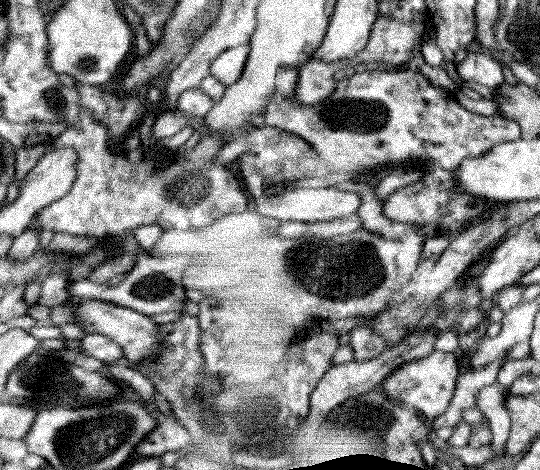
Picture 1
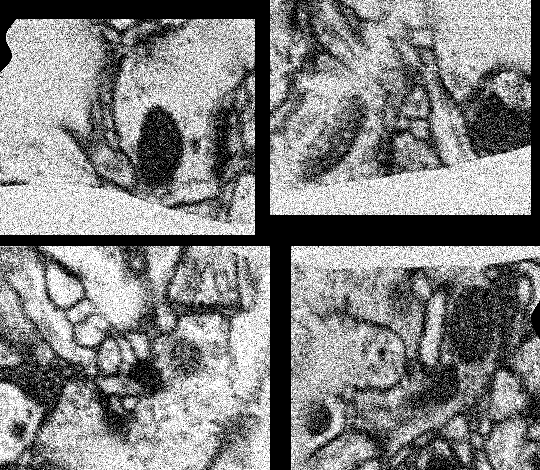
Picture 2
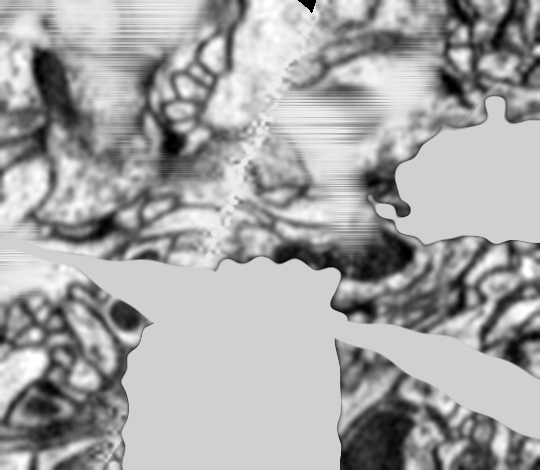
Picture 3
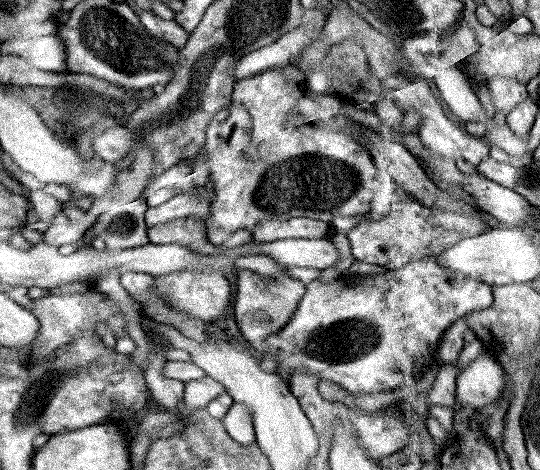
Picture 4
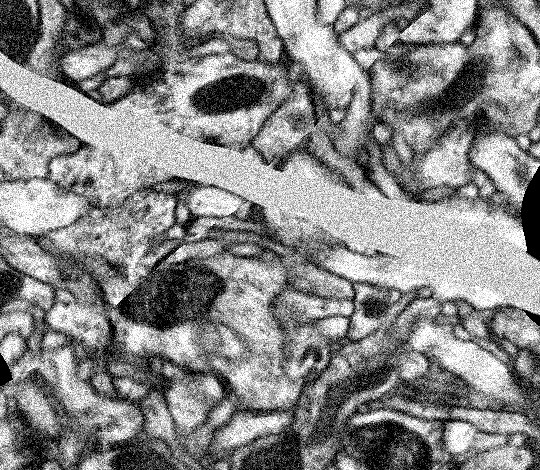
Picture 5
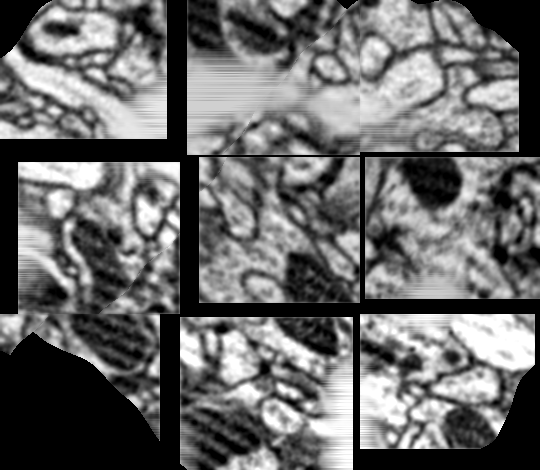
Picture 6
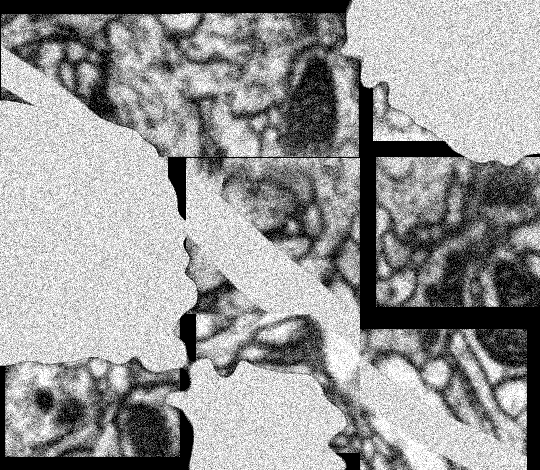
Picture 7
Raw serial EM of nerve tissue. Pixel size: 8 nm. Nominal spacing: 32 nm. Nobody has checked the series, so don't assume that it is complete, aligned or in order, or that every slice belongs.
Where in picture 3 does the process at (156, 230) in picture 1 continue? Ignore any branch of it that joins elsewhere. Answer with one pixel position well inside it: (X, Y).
(156, 208)

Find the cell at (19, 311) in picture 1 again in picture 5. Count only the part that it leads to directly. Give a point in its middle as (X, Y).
(474, 327)

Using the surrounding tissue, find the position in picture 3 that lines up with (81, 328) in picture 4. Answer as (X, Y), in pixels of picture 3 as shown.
(96, 173)

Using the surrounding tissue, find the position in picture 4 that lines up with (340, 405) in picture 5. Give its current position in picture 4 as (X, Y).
(186, 92)

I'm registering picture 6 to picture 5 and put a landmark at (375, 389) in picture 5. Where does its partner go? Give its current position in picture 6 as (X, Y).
(74, 247)

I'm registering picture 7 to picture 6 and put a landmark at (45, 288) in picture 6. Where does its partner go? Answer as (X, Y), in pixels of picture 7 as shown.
(508, 288)

